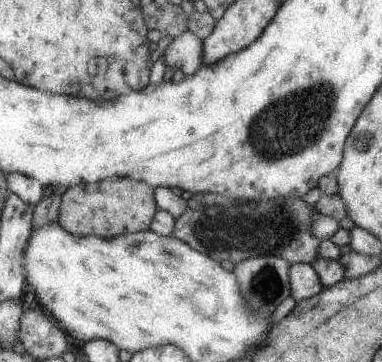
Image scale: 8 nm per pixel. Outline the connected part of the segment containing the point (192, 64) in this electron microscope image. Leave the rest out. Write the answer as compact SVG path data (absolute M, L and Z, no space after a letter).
M186 30L165 47L163 62L174 71L181 70L184 75L191 75L200 66L200 54L201 41Z

